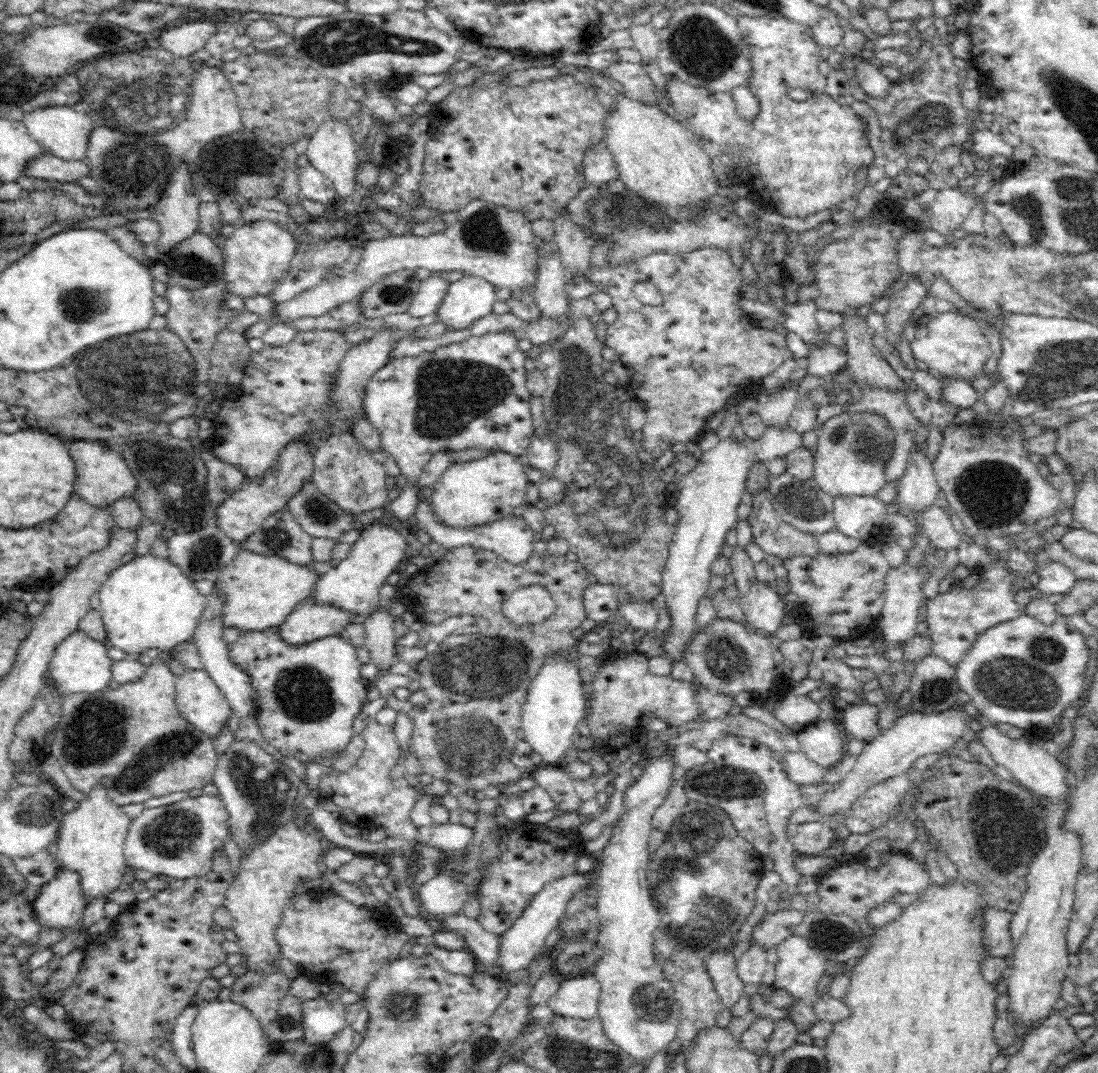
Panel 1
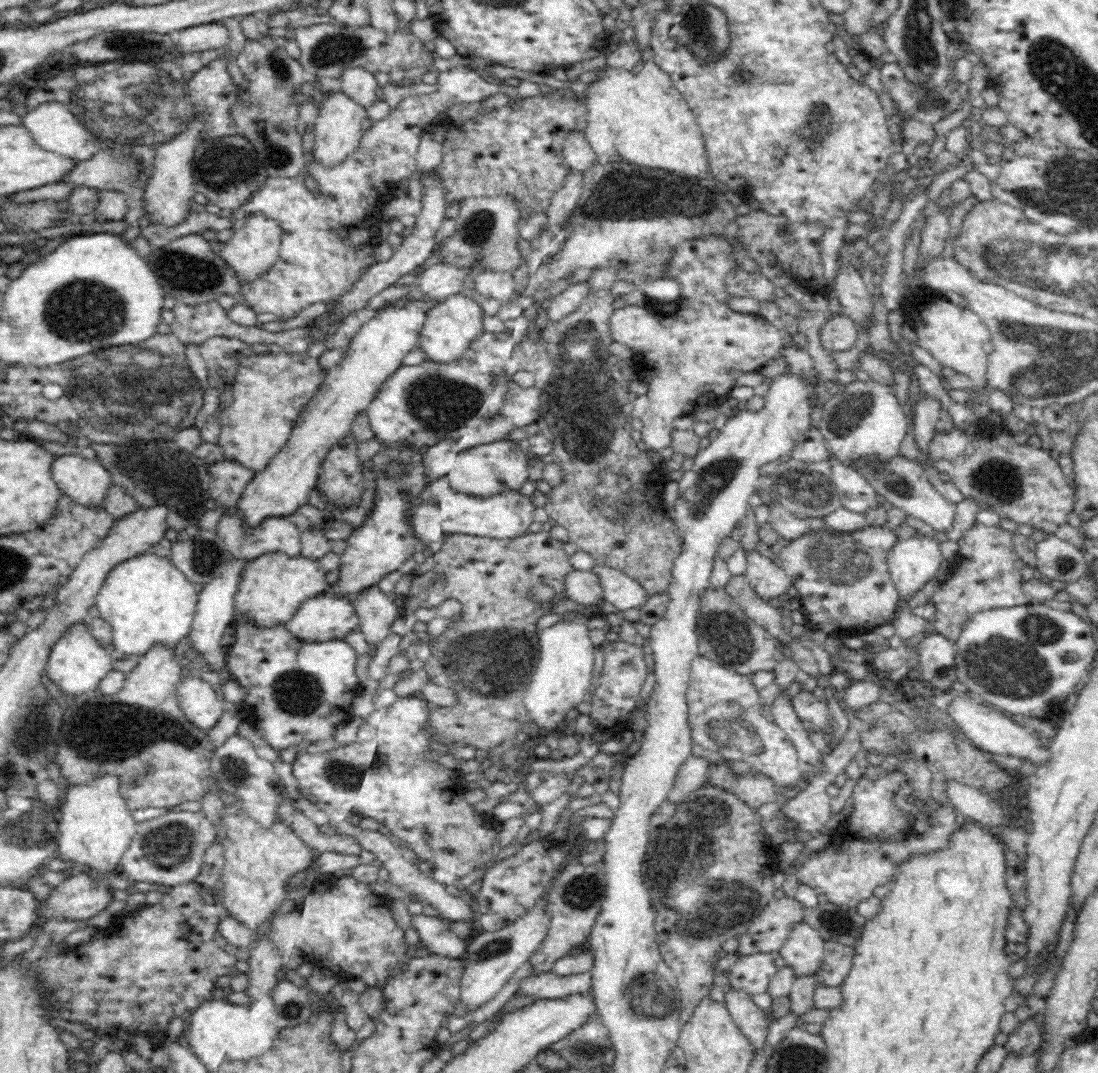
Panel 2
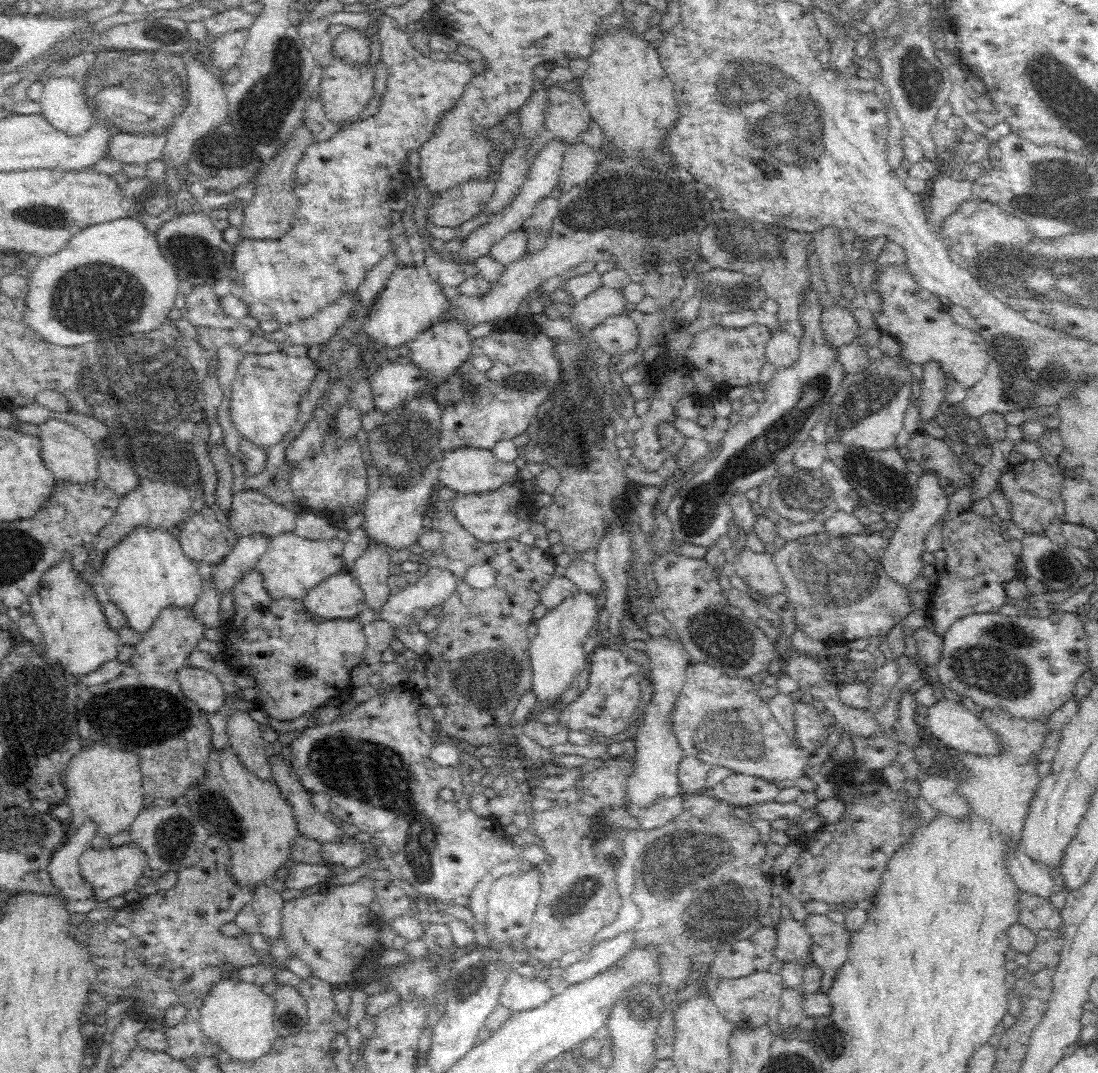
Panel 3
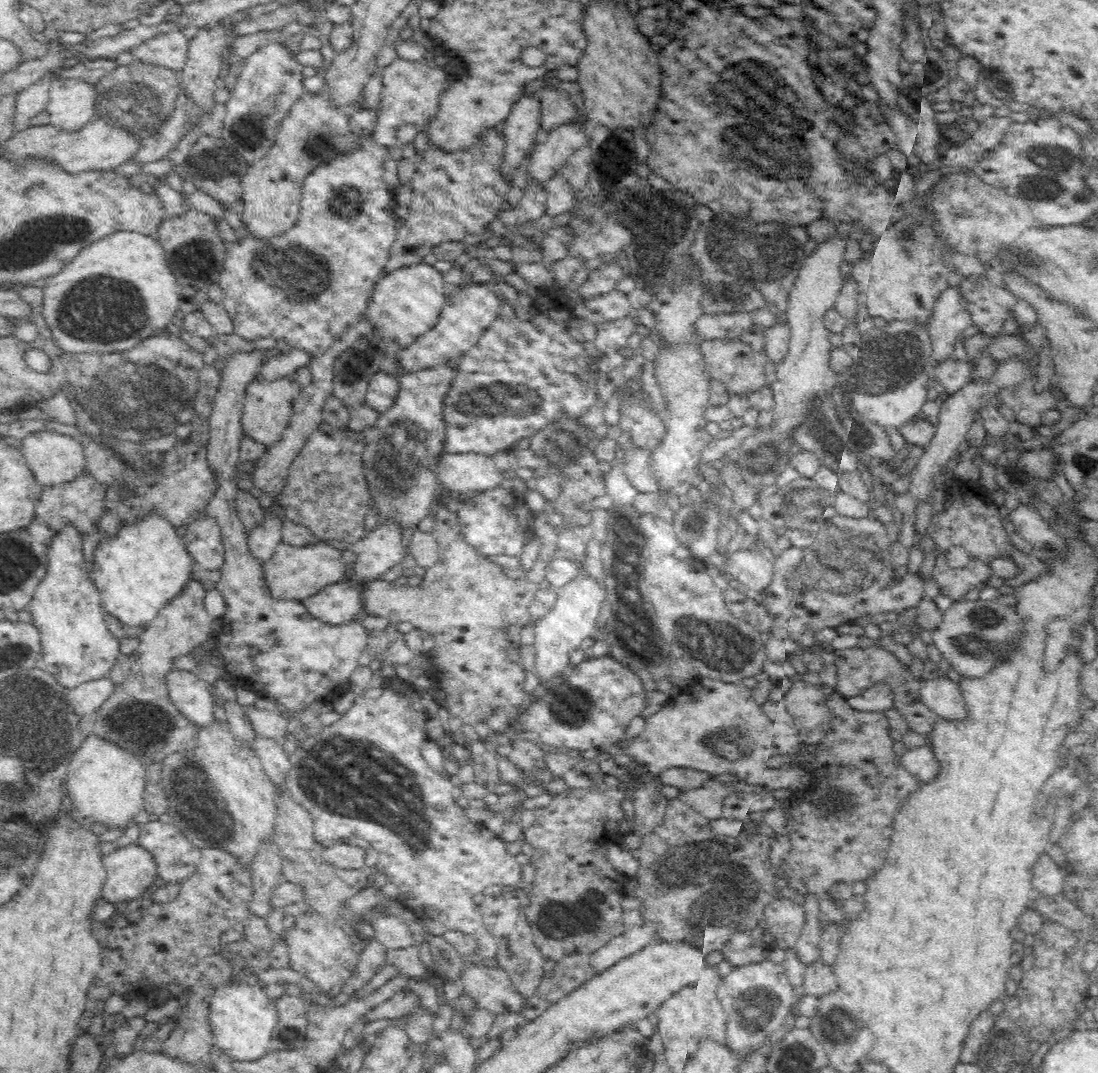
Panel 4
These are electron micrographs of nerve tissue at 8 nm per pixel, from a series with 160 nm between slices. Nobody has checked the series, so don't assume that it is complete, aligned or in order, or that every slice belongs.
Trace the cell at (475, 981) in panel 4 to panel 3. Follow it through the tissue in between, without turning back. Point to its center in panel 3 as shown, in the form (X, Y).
(519, 994)

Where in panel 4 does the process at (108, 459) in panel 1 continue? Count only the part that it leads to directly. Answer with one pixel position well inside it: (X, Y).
(55, 459)

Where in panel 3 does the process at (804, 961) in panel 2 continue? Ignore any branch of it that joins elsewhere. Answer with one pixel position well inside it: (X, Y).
(793, 944)

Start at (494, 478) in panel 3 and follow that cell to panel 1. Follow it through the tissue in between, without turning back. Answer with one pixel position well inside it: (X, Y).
(471, 494)

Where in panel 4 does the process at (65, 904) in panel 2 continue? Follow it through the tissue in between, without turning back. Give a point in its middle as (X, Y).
(130, 870)

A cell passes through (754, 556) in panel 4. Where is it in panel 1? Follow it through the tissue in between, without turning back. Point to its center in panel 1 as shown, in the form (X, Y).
(763, 608)

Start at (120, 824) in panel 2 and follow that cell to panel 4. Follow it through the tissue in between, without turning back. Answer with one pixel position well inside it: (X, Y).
(106, 783)

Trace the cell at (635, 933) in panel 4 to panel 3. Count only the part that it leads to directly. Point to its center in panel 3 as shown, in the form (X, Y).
(606, 953)

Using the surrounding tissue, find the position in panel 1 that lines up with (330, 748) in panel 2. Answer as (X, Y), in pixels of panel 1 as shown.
(334, 737)

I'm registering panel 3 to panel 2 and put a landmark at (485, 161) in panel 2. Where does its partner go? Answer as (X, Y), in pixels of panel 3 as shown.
(489, 150)

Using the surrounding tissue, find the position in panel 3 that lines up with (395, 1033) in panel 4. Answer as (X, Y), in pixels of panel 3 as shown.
(398, 1020)

